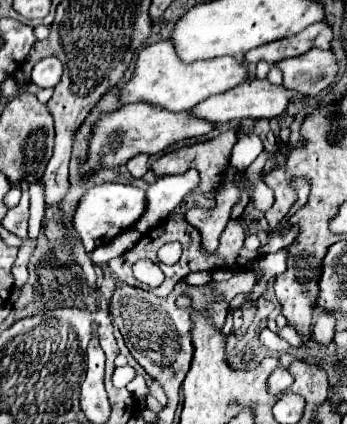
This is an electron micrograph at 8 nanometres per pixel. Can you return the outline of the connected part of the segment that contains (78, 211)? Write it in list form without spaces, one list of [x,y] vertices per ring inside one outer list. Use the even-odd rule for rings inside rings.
[[[102,183],[88,189],[86,195],[80,197],[74,213],[72,213],[72,227],[76,229],[78,237],[82,239],[88,253],[108,241],[112,241],[118,233],[132,227],[136,219],[144,213],[144,189],[124,183]]]

